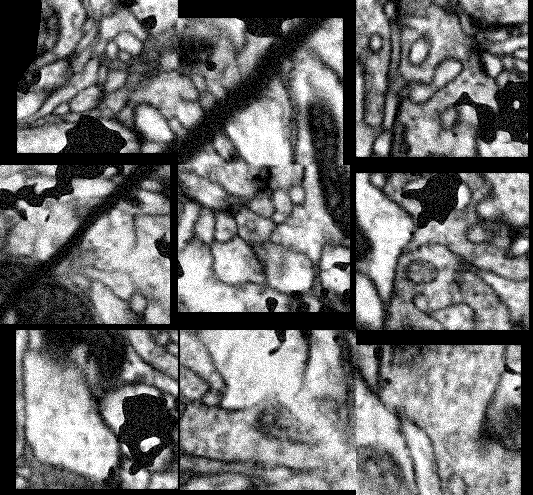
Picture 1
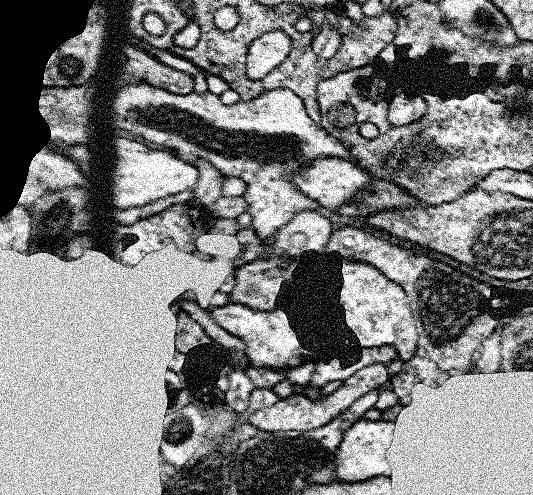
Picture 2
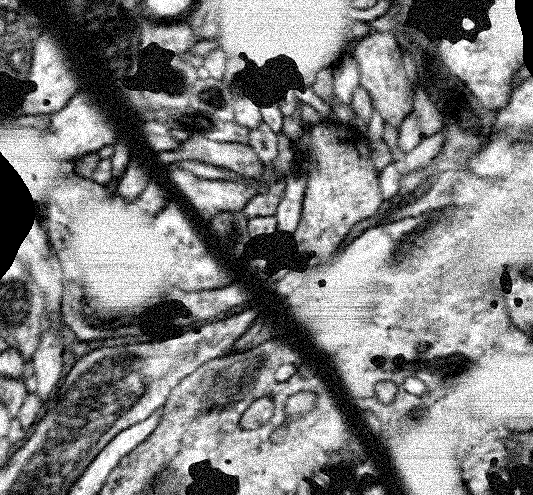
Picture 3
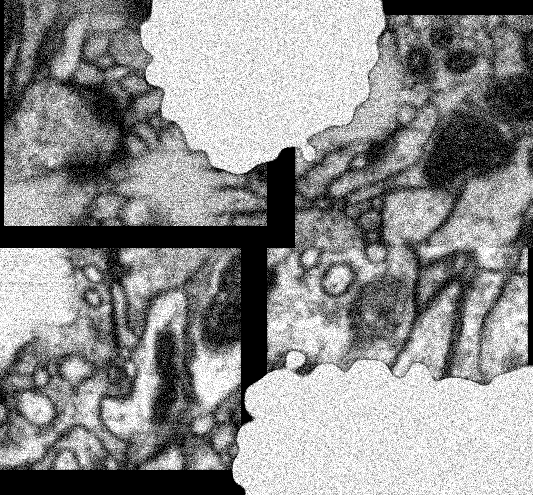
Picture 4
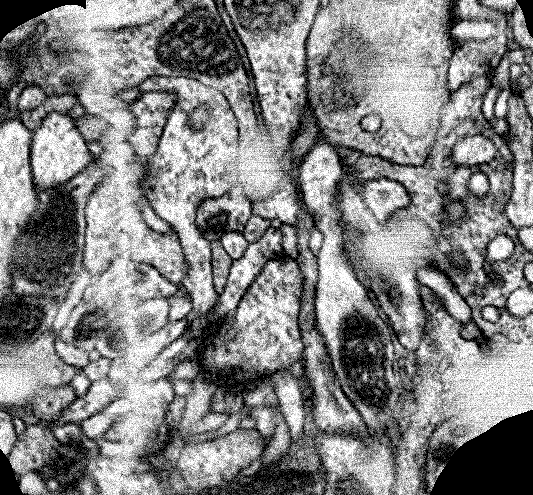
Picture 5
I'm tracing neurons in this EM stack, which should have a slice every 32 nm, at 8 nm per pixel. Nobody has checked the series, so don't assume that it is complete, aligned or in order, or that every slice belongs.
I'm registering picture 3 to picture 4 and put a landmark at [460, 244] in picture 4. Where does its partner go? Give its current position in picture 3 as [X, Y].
[48, 80]

